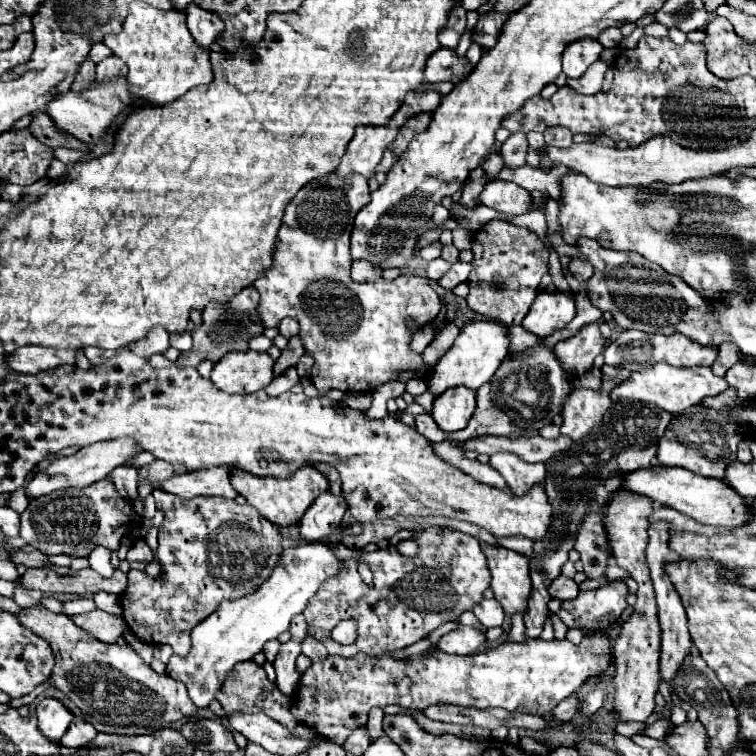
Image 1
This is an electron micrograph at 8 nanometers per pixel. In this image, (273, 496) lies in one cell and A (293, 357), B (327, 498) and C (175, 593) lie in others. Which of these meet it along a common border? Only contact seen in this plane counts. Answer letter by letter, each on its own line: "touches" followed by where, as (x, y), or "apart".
A: apart
B: touches (310, 504)
C: touches (262, 515)

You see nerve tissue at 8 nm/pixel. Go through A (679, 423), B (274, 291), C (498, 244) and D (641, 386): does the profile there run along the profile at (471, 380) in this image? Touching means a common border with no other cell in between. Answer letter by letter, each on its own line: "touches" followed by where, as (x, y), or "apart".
A: apart
B: touches (431, 372)
C: touches (499, 322)
D: apart

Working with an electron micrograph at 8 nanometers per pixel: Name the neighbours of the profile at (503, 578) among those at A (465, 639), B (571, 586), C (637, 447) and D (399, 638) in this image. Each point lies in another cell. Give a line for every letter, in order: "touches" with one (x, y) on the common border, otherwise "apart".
A: apart
B: apart
C: touches (531, 585)
D: touches (486, 563)

